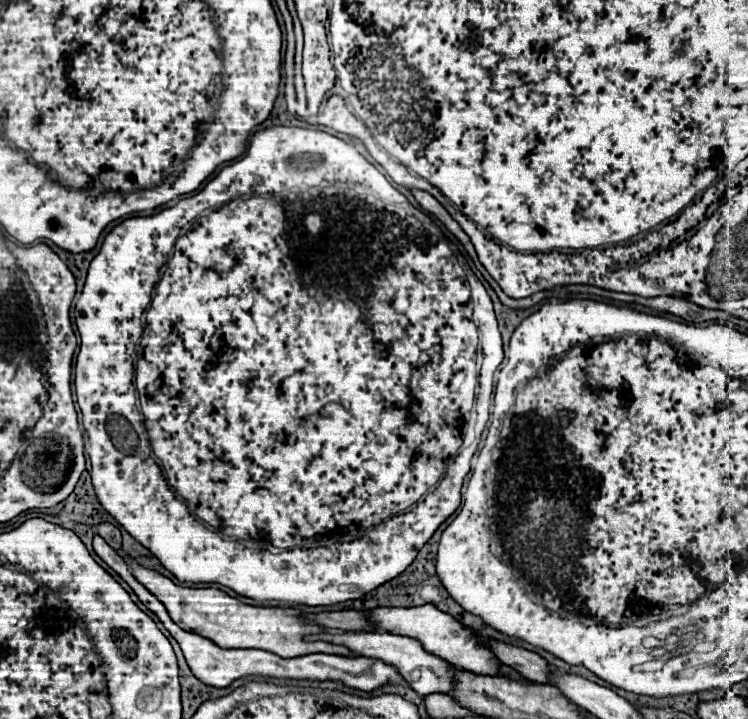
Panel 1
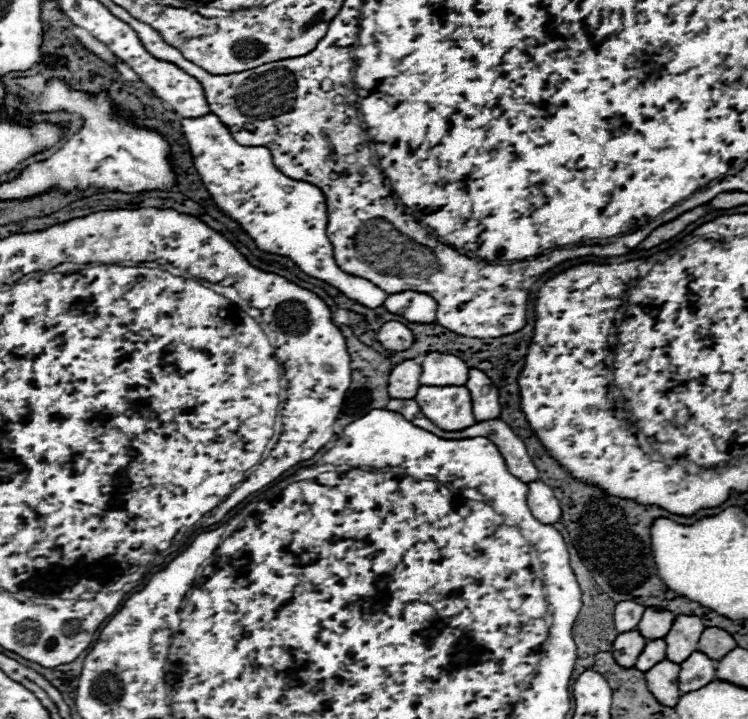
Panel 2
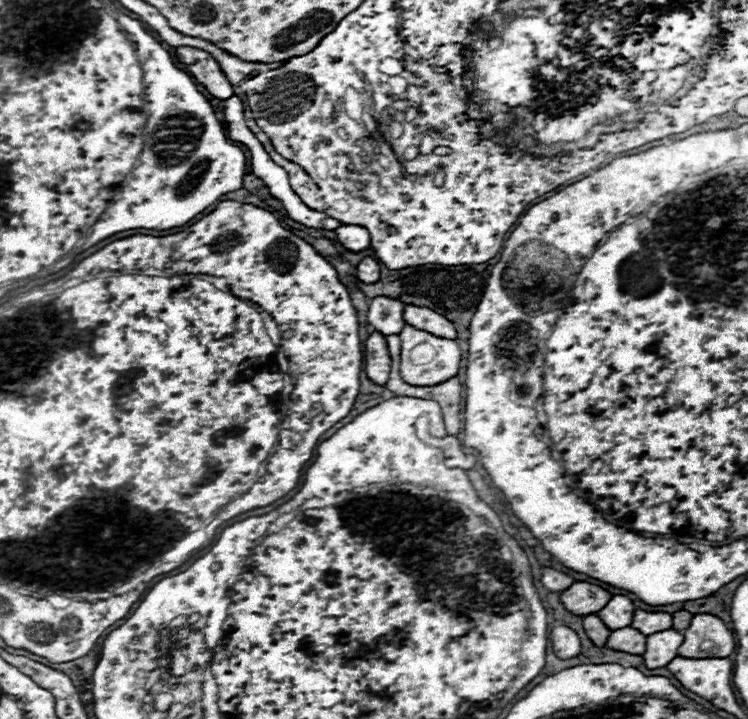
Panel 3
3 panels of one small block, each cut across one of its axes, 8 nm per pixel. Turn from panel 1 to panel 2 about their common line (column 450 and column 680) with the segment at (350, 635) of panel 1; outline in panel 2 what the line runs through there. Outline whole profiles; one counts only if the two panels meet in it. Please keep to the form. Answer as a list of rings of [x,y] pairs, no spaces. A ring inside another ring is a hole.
[[[694,652],[688,660],[680,664],[678,688],[682,688],[684,694],[700,690],[712,680],[716,680],[716,662],[706,658],[702,652]]]

